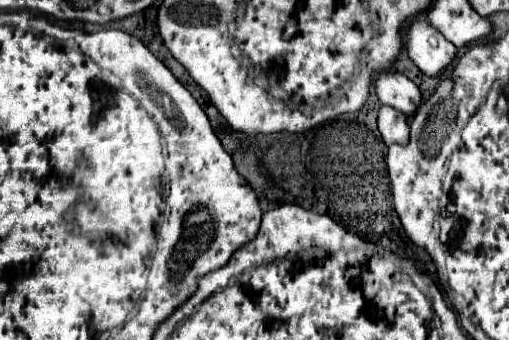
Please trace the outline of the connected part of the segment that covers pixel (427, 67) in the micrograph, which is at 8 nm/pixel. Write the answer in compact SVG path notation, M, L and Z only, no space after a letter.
M414 20L406 30L406 38L410 60L430 78L440 76L456 58L456 46L448 44L448 40L444 40L428 22Z

